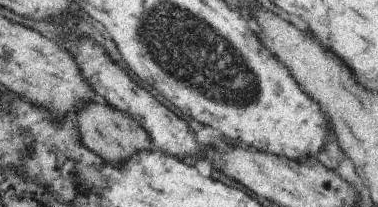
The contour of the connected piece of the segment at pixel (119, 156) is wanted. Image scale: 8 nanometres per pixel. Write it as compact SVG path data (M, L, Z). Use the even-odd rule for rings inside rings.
M99 98L91 99L87 105L77 109L77 129L81 143L97 153L103 161L121 163L127 155L135 153L135 149L153 149L148 133L133 118L118 109L112 108L107 102ZM91 103L91 105L89 105Z

